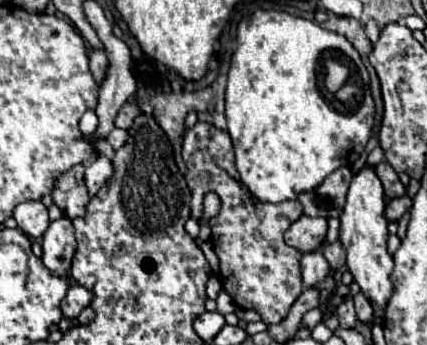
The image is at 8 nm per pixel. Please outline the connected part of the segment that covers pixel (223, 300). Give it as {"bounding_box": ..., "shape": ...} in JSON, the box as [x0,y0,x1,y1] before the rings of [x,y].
{"bounding_box":[217,290,235,314],"shape":[[[221,290],[221,292],[219,292],[219,296],[217,296],[217,310],[219,310],[221,314],[235,312],[235,304],[233,304],[233,300],[227,296],[227,292],[224,290]]]}

